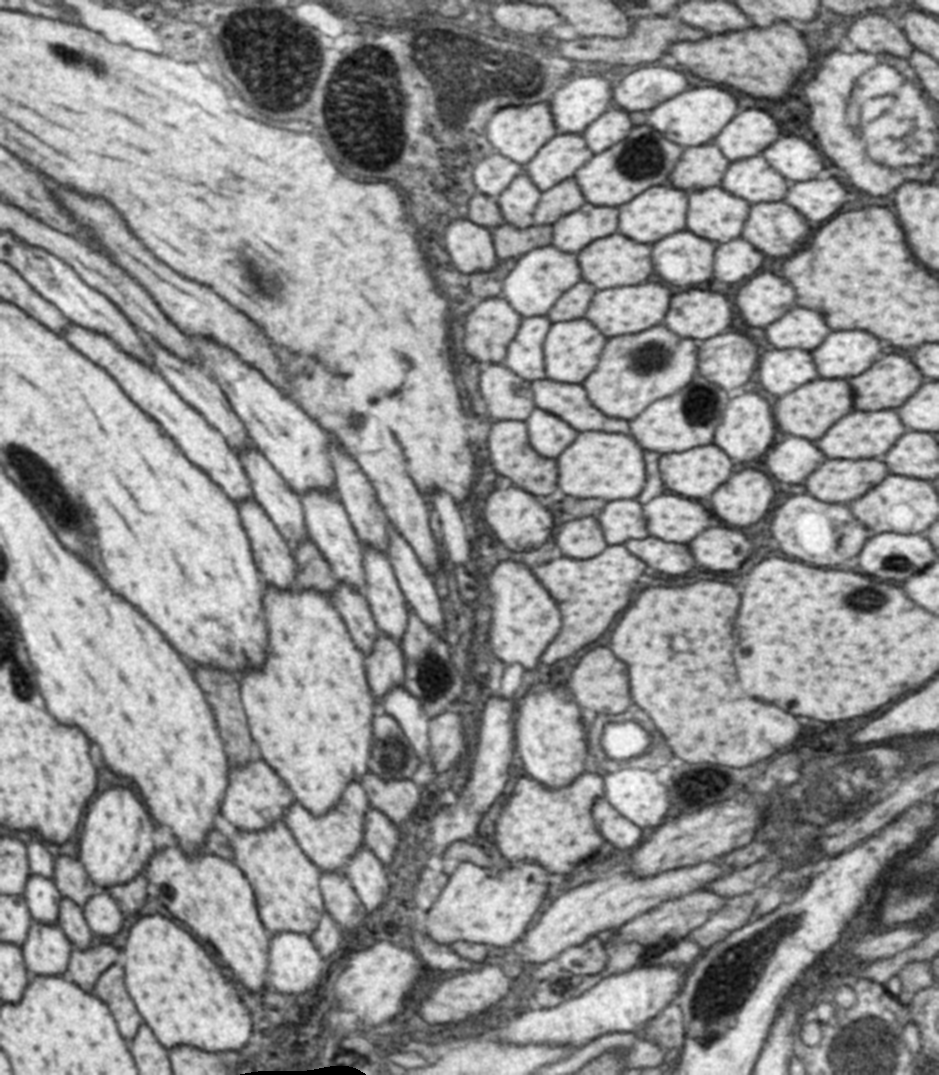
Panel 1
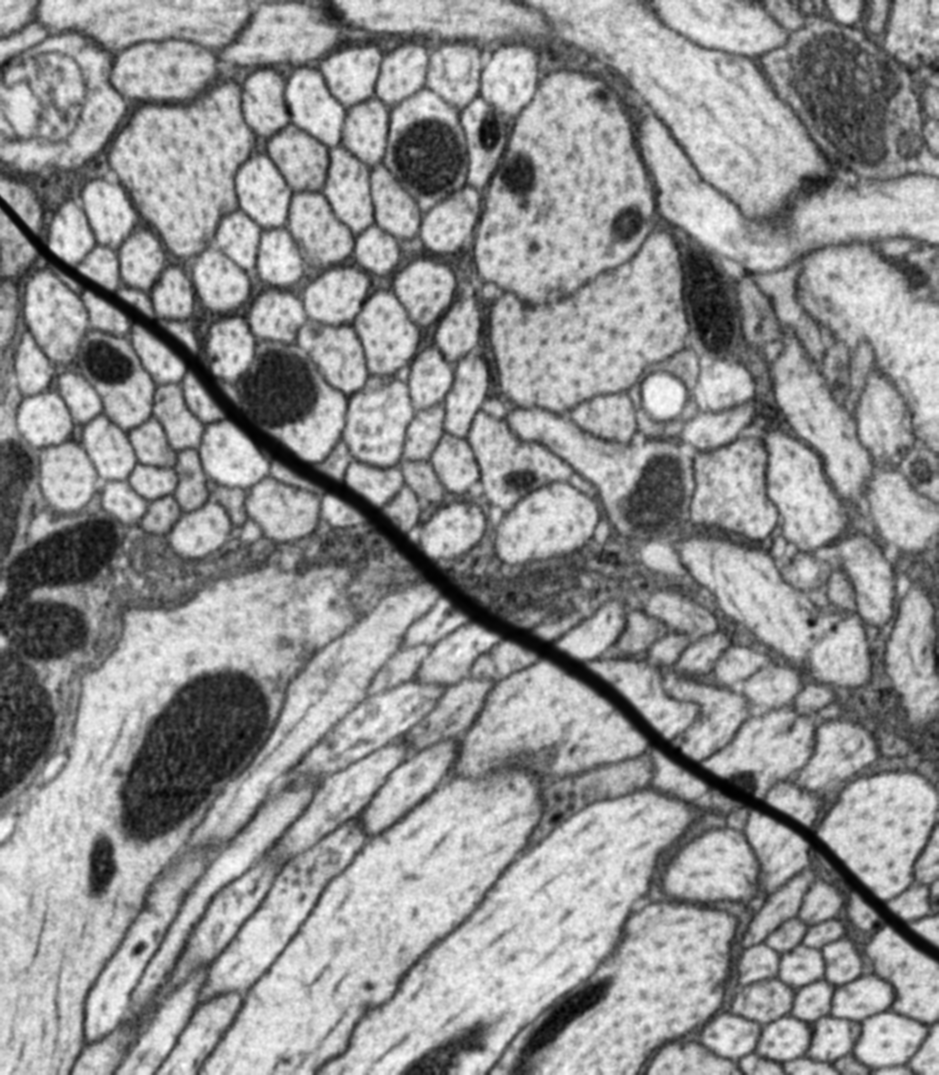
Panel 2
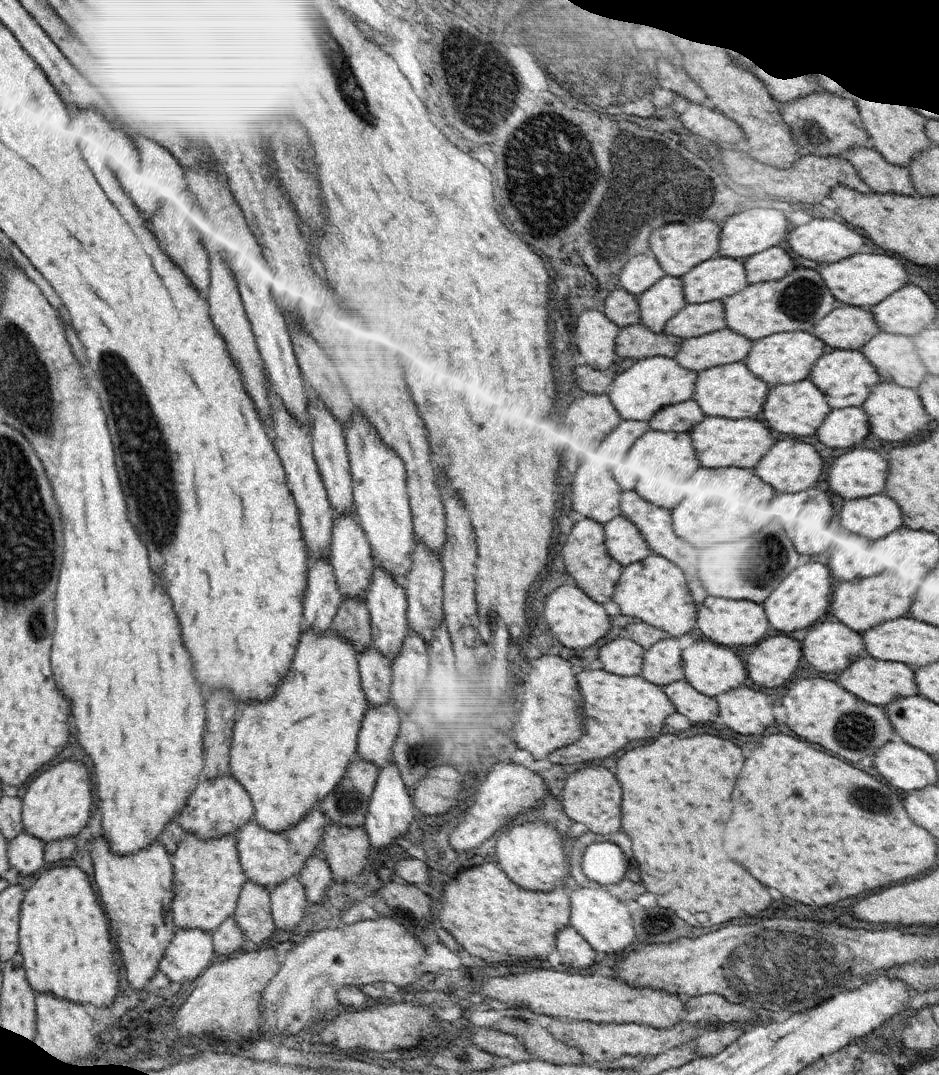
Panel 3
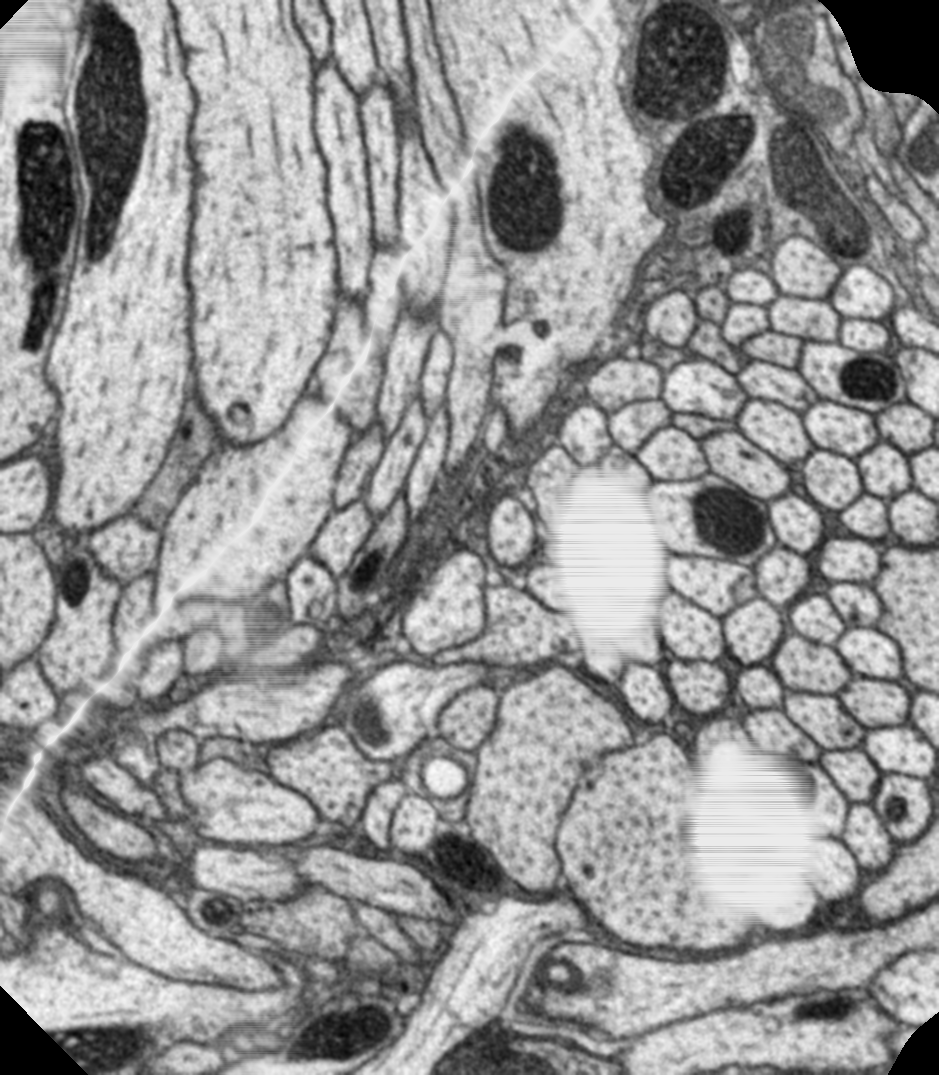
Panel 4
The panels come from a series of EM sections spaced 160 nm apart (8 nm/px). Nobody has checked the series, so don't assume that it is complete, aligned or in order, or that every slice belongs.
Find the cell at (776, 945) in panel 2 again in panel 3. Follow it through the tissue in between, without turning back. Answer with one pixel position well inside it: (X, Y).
(7, 815)

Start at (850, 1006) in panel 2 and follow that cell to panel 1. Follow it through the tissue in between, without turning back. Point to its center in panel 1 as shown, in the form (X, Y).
(6, 970)

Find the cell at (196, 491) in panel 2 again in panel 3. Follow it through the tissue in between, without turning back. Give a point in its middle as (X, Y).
(633, 341)

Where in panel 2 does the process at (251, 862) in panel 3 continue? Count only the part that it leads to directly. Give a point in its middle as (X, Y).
(722, 714)

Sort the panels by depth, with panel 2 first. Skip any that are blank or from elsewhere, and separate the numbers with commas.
2, 4, 1, 3

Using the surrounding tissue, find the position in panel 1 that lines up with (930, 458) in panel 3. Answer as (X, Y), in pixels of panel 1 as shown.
(838, 259)

